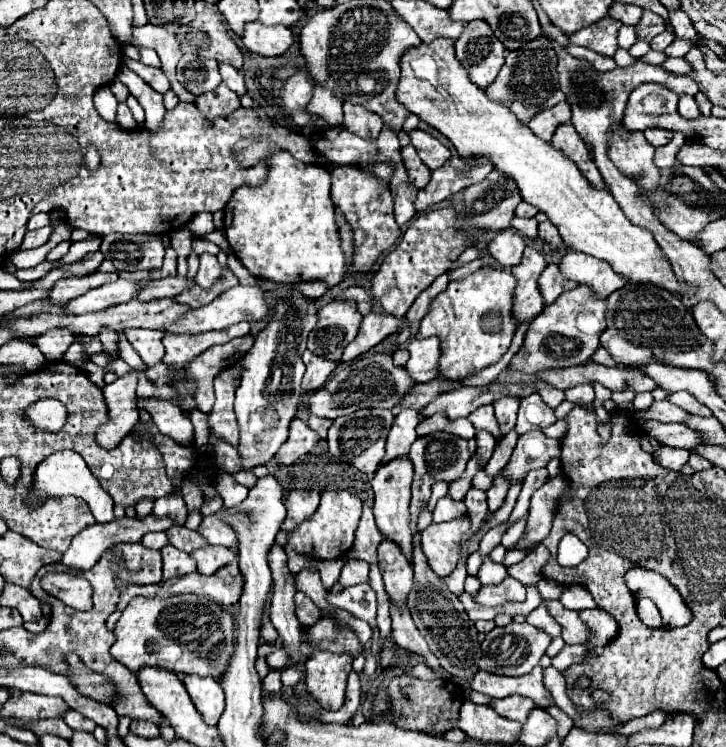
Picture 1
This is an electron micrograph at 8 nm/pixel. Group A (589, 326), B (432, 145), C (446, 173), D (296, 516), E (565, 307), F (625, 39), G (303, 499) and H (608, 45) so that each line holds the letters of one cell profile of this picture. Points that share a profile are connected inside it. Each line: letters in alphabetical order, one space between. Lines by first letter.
A E
B
C
D G
F
H

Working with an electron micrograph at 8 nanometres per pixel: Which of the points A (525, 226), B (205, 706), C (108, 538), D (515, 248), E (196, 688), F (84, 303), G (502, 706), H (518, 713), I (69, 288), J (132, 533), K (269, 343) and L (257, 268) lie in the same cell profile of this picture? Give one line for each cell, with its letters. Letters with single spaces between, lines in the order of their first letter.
A
B E
C J
D
F
G H
I
K
L

